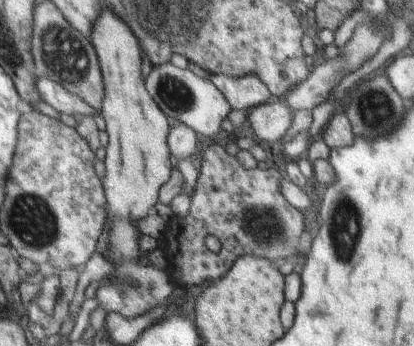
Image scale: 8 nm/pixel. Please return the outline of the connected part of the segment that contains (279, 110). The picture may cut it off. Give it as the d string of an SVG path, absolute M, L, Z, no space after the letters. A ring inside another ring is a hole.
M272 98L265 104L254 107L249 113L249 125L255 132L255 137L275 147L291 127L294 112L282 98Z

